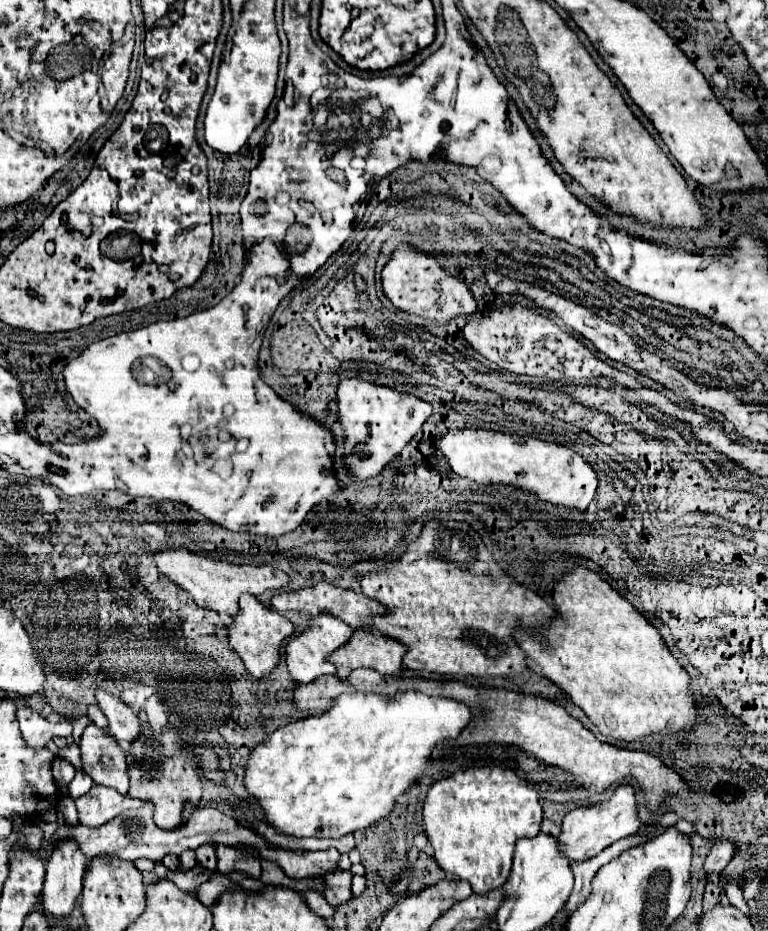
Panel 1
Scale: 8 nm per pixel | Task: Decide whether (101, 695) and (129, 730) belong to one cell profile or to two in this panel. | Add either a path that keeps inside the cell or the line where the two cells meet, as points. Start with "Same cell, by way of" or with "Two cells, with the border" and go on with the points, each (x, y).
Same cell, by way of (130, 727)

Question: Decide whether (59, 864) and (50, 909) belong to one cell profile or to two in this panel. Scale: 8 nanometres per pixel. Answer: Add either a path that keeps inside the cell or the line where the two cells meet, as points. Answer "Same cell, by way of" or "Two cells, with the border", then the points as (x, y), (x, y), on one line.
Same cell, by way of (57, 887)

